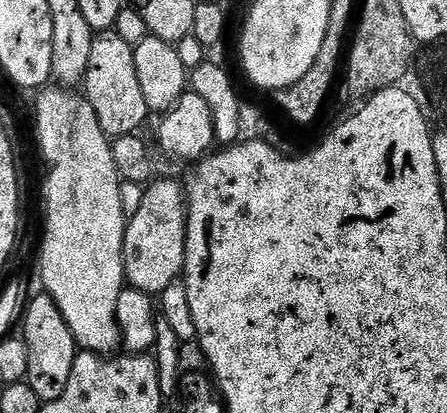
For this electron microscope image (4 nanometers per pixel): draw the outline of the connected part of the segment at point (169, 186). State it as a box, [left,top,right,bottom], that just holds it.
[124,178,188,296]

